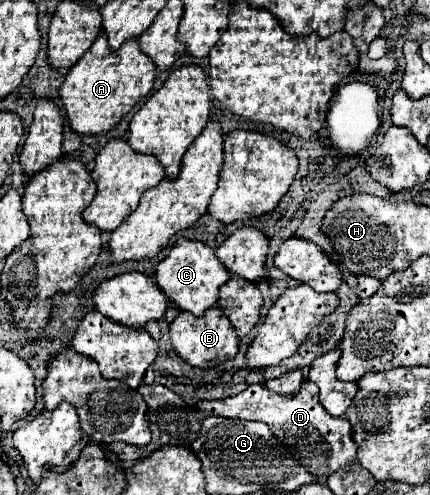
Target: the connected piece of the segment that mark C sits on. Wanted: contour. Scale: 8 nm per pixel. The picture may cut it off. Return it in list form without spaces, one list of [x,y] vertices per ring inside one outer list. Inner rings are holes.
[[[180,238],[170,254],[158,264],[156,268],[156,284],[160,290],[180,308],[186,312],[192,312],[194,316],[202,316],[204,310],[212,308],[218,302],[218,288],[228,282],[230,272],[224,268],[224,264],[216,258],[214,250],[198,240]]]

